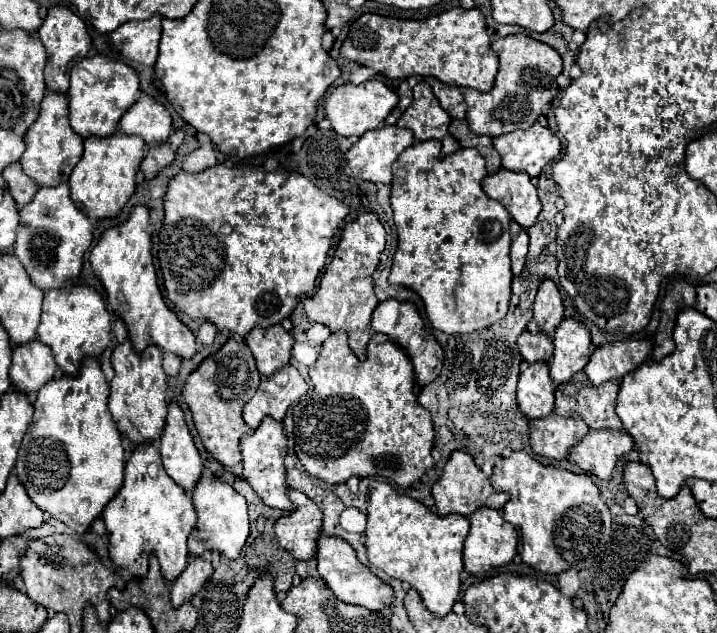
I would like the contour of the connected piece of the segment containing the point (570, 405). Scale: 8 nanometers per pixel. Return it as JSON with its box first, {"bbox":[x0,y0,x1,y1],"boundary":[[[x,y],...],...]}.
{"bbox":[554,371,622,429],"boundary":[[[580,371],[580,373],[576,373],[576,377],[572,377],[572,381],[566,381],[564,385],[556,387],[554,413],[562,415],[562,417],[582,419],[590,429],[622,429],[622,423],[614,411],[618,387],[620,387],[620,381],[608,381],[600,387],[592,387],[586,373]]]}

